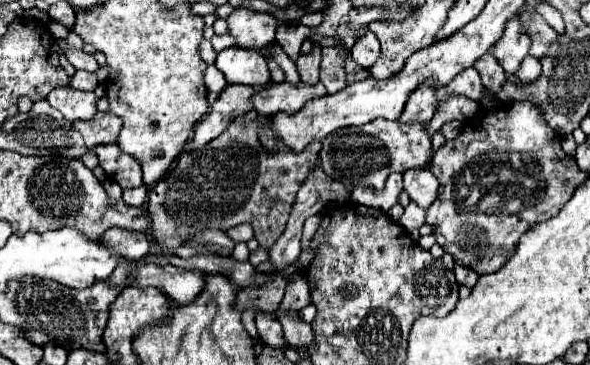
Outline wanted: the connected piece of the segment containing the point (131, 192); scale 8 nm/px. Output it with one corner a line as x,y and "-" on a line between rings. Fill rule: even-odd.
145,185
123,191
123,201
127,205
133,205
133,207
141,207
145,203
145,197
147,197
147,187

